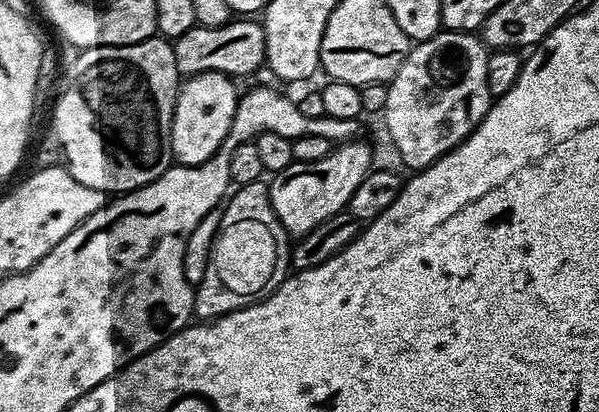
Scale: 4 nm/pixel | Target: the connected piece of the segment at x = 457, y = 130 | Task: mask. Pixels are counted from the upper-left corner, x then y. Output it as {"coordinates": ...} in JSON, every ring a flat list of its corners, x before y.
{"coordinates":[[447,31,433,35,428,41,414,43,408,57,400,65,396,77,387,89,387,105,384,110,386,131,398,150,398,155,410,166,411,172,431,167,469,137,488,113,492,97,488,93,488,48,477,34,468,31]]}

